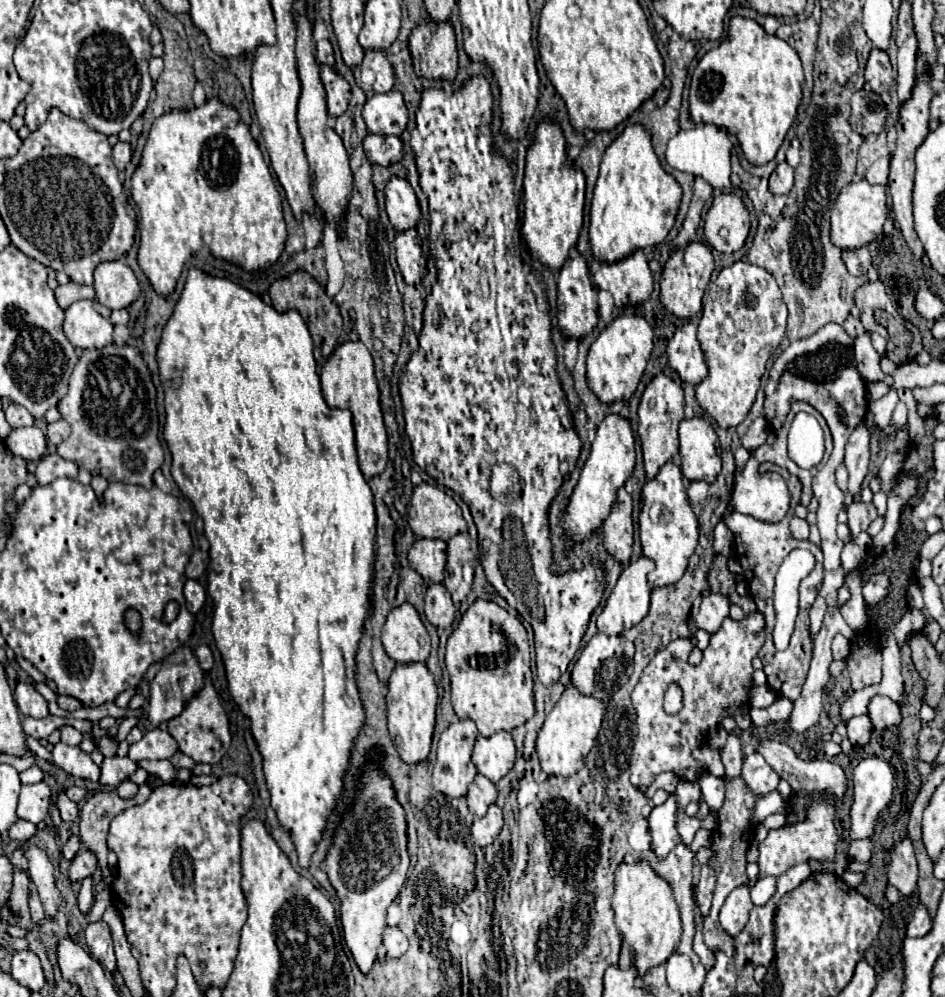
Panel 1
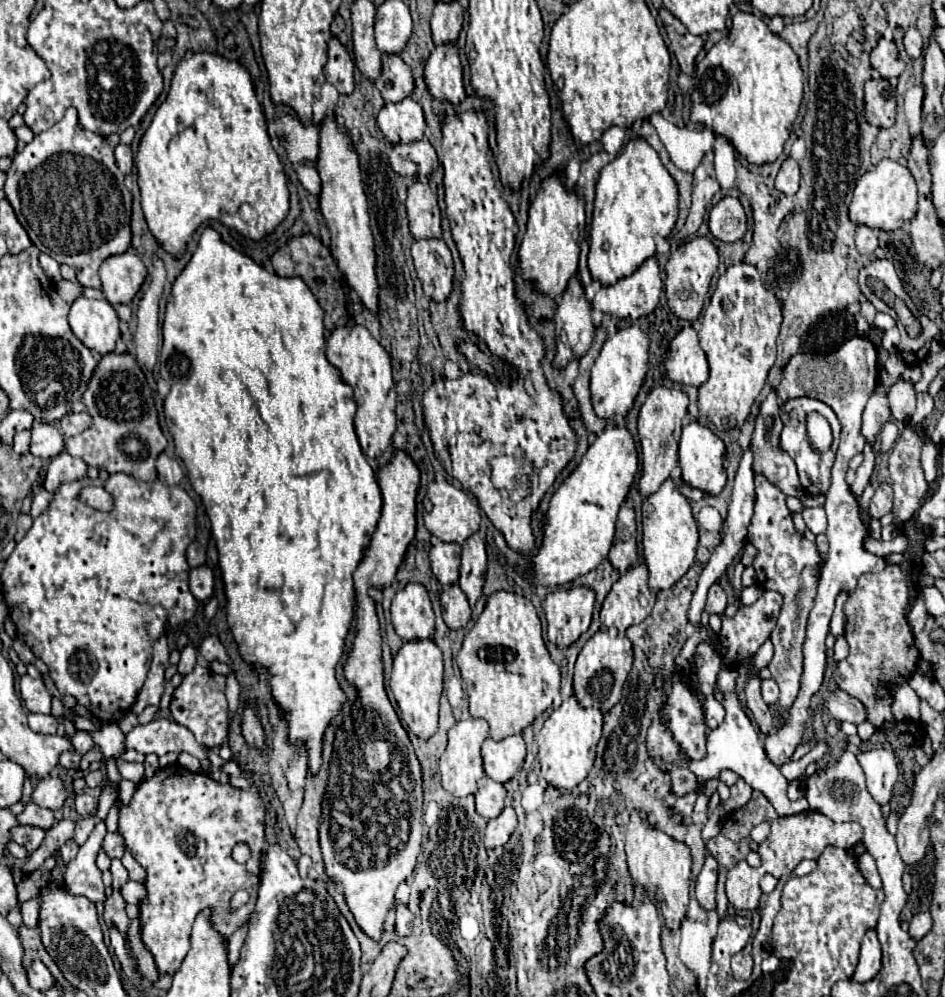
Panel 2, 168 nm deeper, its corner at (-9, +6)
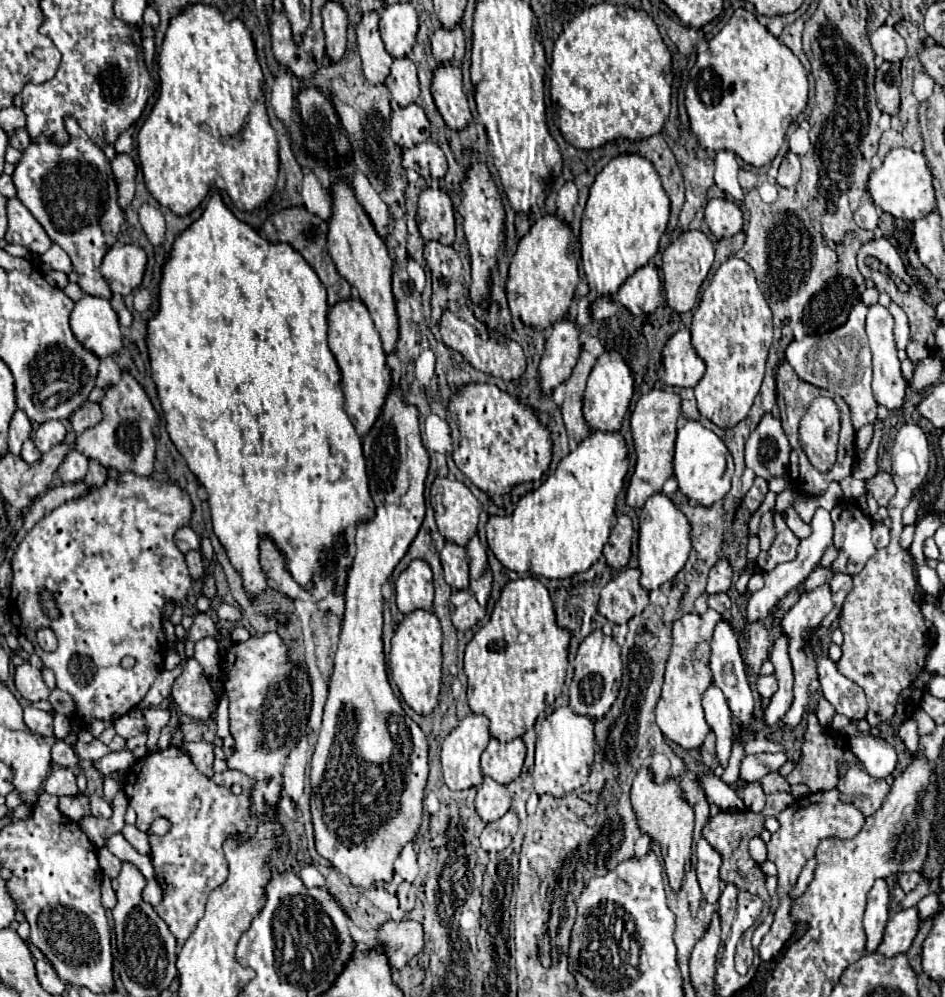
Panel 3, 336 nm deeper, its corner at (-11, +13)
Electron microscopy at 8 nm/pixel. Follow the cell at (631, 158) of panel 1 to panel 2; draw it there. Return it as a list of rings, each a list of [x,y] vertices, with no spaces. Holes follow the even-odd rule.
[[[631,140],[621,154],[609,162],[597,180],[595,188],[595,204],[593,204],[593,220],[591,220],[591,238],[589,238],[589,256],[587,266],[593,276],[603,286],[613,286],[617,278],[625,278],[625,274],[633,274],[645,258],[655,256],[655,238],[665,238],[673,230],[677,220],[677,184],[671,174],[661,164],[657,152],[645,140]]]

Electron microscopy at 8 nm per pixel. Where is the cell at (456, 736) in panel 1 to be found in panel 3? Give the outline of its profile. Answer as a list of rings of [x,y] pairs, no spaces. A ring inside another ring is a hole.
[[[469,715],[447,735],[441,745],[441,763],[443,763],[443,777],[445,785],[453,791],[477,787],[483,783],[483,771],[479,767],[479,757],[489,743],[489,719],[485,715]]]

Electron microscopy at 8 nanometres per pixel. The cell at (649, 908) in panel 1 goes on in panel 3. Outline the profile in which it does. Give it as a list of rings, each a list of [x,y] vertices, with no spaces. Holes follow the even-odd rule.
[[[641,769],[631,787],[631,805],[637,817],[637,825],[643,835],[649,835],[661,849],[667,879],[673,891],[679,891],[685,881],[685,865],[691,861],[691,837],[693,837],[693,809],[681,797],[681,789],[675,781],[657,785],[647,769]]]

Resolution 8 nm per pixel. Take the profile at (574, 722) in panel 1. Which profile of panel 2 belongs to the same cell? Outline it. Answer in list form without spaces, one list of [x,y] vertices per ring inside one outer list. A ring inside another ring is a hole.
[[[567,698],[553,714],[545,720],[541,732],[537,734],[537,768],[539,776],[553,788],[559,790],[571,790],[579,782],[583,782],[593,768],[595,760],[595,746],[601,738],[601,726],[603,726],[603,714],[597,708],[581,708],[577,698]]]

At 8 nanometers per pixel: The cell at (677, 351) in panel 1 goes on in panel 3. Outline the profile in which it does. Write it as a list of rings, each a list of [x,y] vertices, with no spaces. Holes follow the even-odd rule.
[[[679,329],[663,347],[663,375],[665,385],[695,387],[705,375],[705,361],[691,345],[689,329]]]

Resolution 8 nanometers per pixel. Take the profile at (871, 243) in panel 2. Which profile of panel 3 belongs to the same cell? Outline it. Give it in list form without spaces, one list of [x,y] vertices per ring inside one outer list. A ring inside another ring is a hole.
[[[867,197],[861,207],[855,211],[855,223],[861,227],[861,229],[867,229],[867,231],[875,231],[877,229],[877,221],[879,221],[879,213],[875,209],[875,205],[871,203],[871,199]]]

